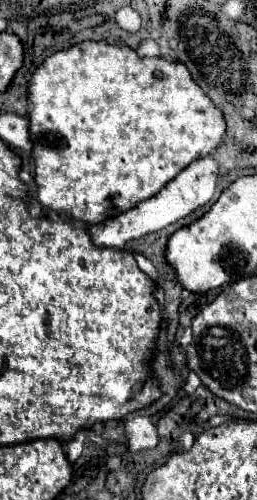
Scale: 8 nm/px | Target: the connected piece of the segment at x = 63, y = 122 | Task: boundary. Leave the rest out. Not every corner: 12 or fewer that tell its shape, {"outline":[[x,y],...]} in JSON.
{"outline":[[85,40],[31,78],[39,202],[89,226],[225,134],[181,62]]}

